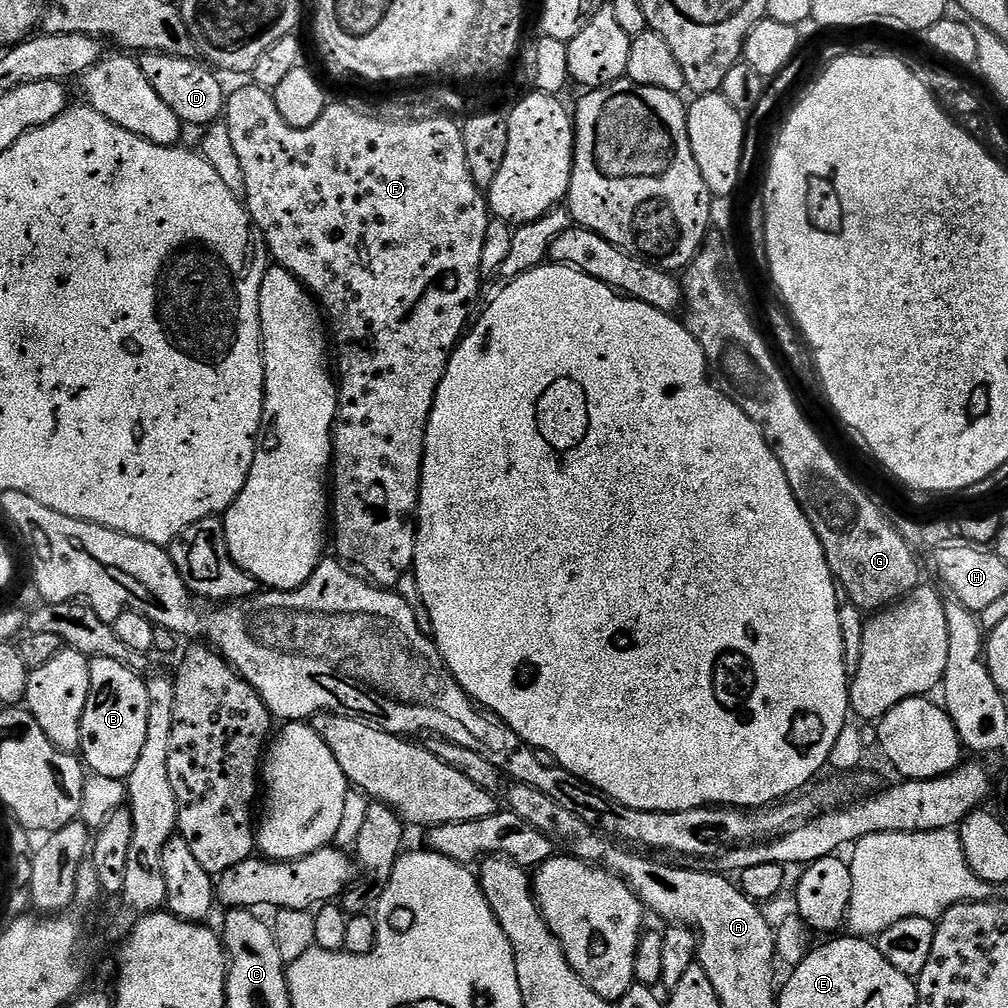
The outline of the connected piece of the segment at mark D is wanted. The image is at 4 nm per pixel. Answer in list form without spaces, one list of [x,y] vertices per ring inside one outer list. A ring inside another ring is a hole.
[[[145,52],[139,57],[139,62],[142,74],[146,74],[146,79],[150,81],[150,86],[154,86],[158,98],[162,98],[162,102],[166,102],[166,106],[178,114],[181,125],[211,126],[223,117],[226,88],[220,85],[221,77],[207,63],[192,56],[167,56],[161,52]]]

